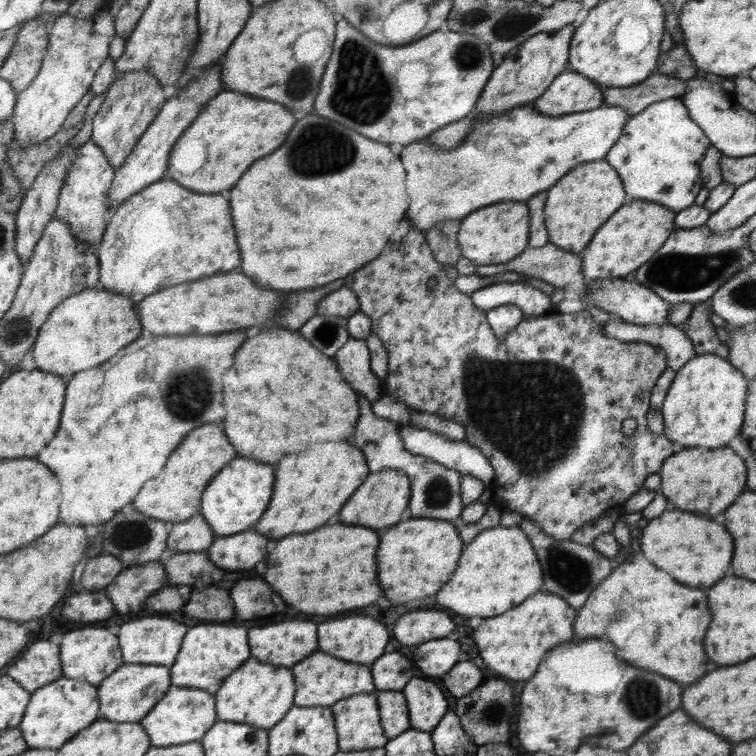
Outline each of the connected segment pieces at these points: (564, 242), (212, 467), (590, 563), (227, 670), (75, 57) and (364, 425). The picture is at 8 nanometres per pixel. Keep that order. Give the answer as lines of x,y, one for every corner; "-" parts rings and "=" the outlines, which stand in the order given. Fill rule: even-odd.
605,160
587,161
572,167
561,180
547,190
545,198
545,228
549,243
564,251
579,255
591,240
593,232
623,204
625,192
617,173
=
219,424
199,426
197,430
193,430
193,434
189,434
189,438
185,438
185,442
181,442
177,454
169,458
169,466
165,466
165,470
157,478
153,478
153,482
145,484
145,490
141,490
137,502
133,504
143,514
170,525
188,521
191,516
201,512
201,496
207,484
213,481
221,469
225,468
225,464
229,464
235,456
237,452
=
523,518
517,526
524,531
528,541
532,543
541,574
543,586
541,590
561,597
567,601
576,611
583,606
583,602
589,593
605,578
613,568
613,562
599,554
592,546
581,546
571,540
557,540
545,536
531,520
=
231,622
195,626
185,635
184,640
181,654
179,654
177,662
171,667
172,685
205,688
211,694
217,694
217,690
221,688
221,682
227,676
231,676
247,658
251,658
252,654
247,628
231,626
=
107,11
87,19
71,17
67,13
53,22
48,53
40,73
29,88
18,93
13,124
16,130
15,140
19,145
48,141
64,128
69,114
85,94
92,90
97,71
110,58
110,46
115,37
116,17
=
360,395
361,422
357,424
357,436
355,444
359,442
361,450
367,452
369,466
373,472
381,472
383,469
400,470
412,482
412,501
408,514
412,518
434,518
444,521
455,521
462,516
465,510
464,496
461,494
461,474
457,470
451,470
441,463
431,460
426,456
411,454
405,450
405,444
401,440
399,424
373,414
373,403
365,395

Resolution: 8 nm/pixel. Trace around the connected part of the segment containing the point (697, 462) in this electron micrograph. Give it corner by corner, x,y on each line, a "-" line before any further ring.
687,448
677,454
671,454
663,461
661,468
658,470
659,488
669,502
675,504
679,510
693,512
695,504
693,500
703,494
709,498
709,508
707,516
713,516
717,512
723,512
745,488
745,462
729,448

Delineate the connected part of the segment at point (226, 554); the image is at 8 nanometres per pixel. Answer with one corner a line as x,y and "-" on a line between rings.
251,530
217,536
207,552
209,558
221,568
251,570
267,556
267,538

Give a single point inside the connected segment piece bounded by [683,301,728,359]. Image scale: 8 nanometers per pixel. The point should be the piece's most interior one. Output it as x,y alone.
706,339

